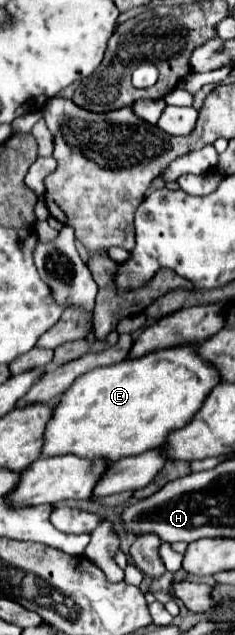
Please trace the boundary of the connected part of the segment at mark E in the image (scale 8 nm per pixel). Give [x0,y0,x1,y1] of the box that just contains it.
[41,345,219,463]

